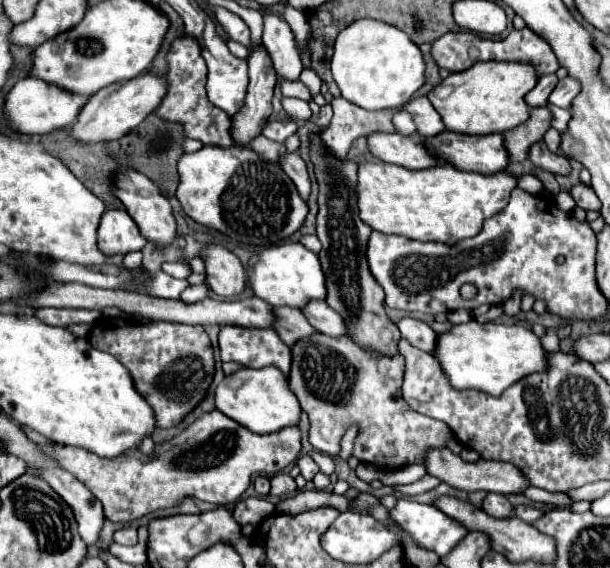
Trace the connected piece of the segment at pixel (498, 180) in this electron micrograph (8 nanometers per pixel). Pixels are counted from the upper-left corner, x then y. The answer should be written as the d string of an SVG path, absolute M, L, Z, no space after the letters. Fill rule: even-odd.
M366 162L358 166L358 210L362 222L366 222L372 230L378 230L382 234L398 234L406 236L410 240L418 242L444 242L444 244L456 244L464 238L472 238L480 232L480 226L486 218L500 212L510 198L510 192L516 188L516 178L508 172L498 172L492 176L482 176L476 172L464 172L450 164L440 164L436 168L426 170L408 170L394 164L384 162Z

